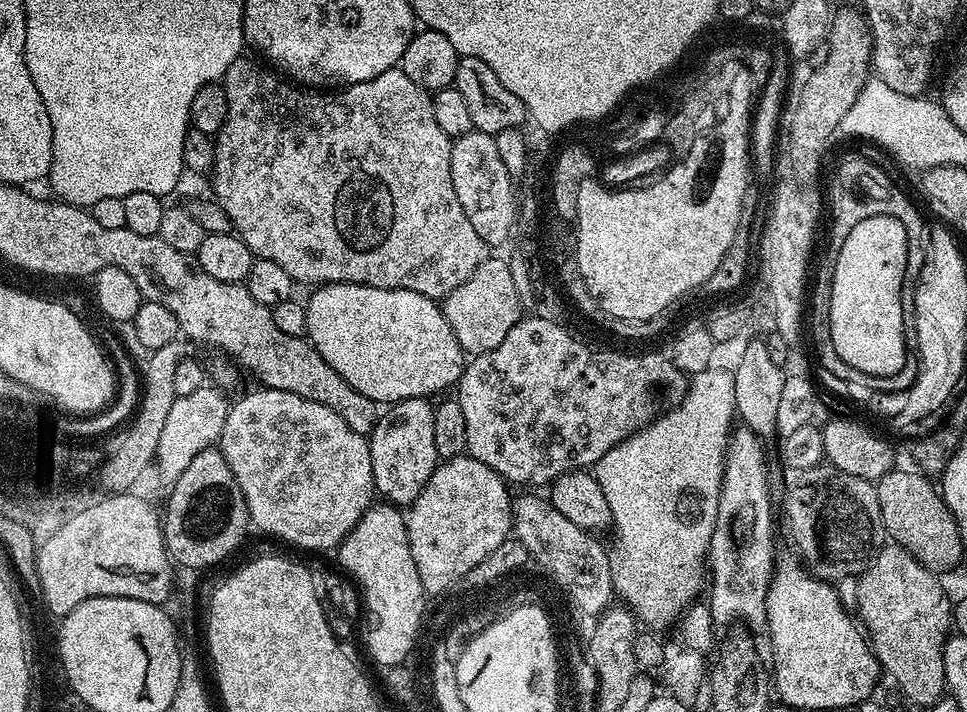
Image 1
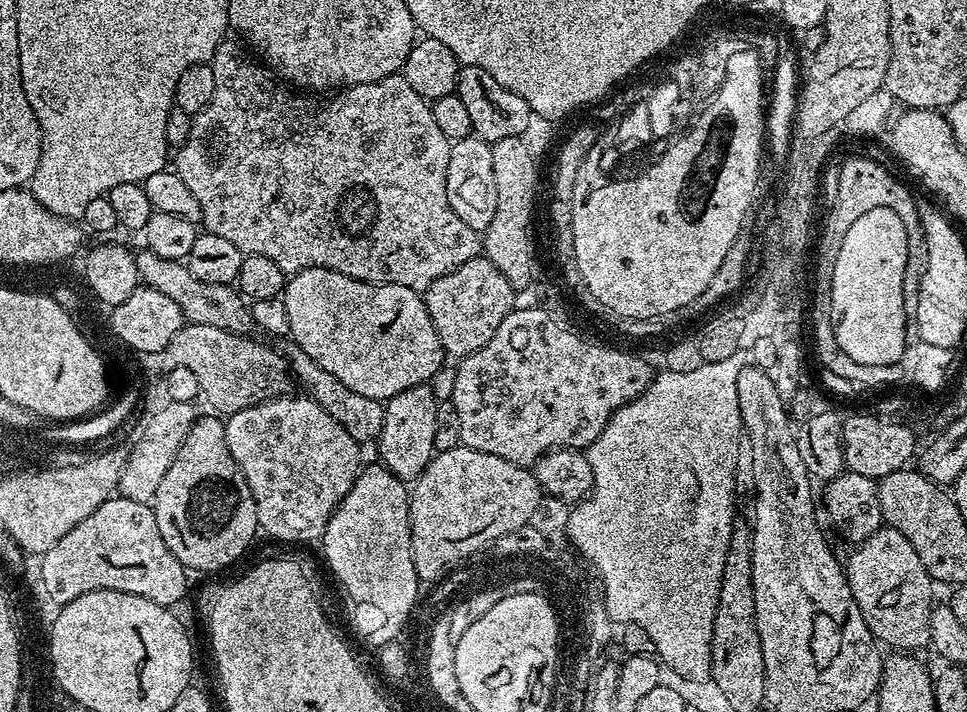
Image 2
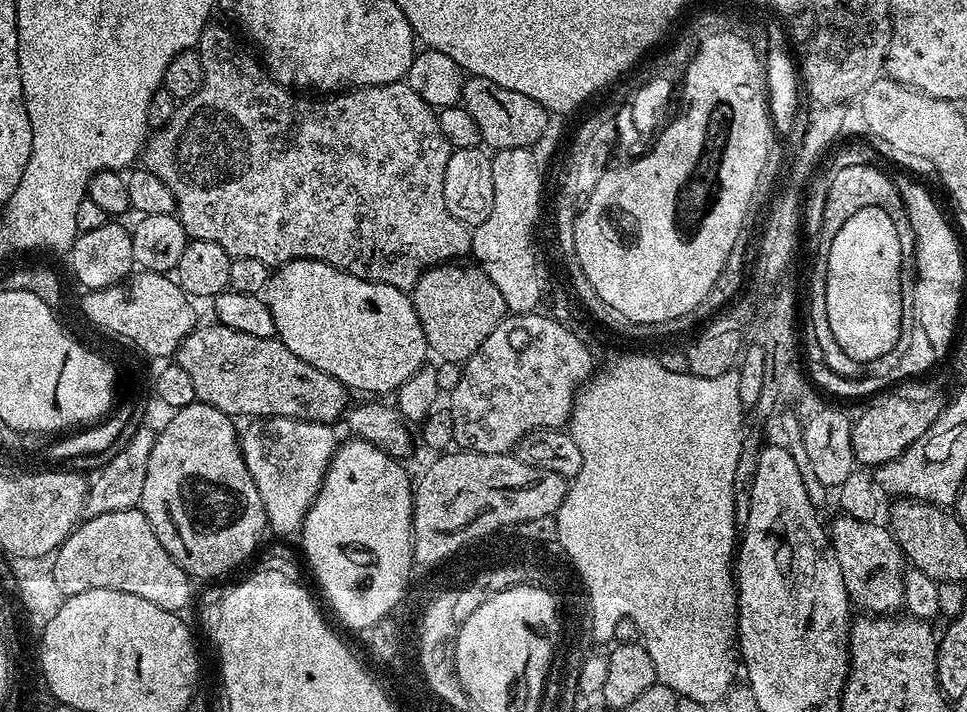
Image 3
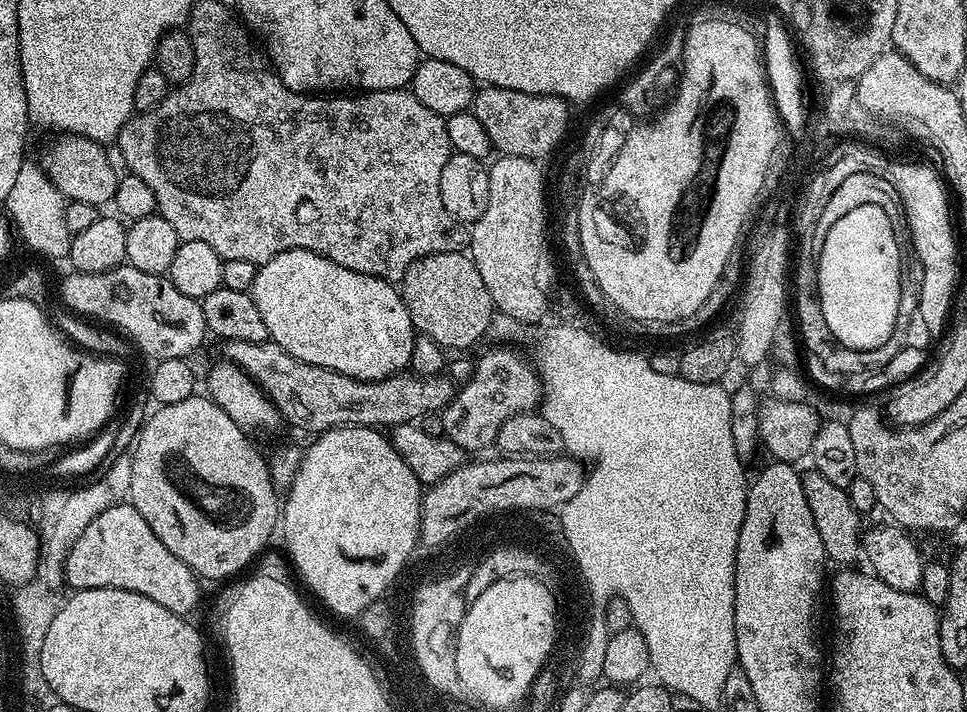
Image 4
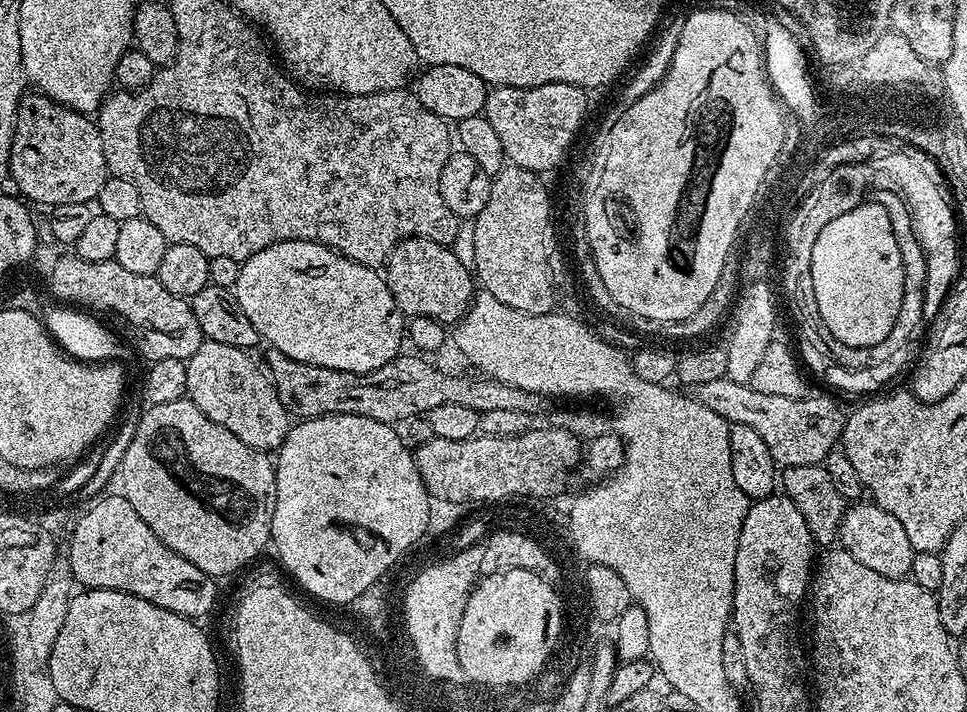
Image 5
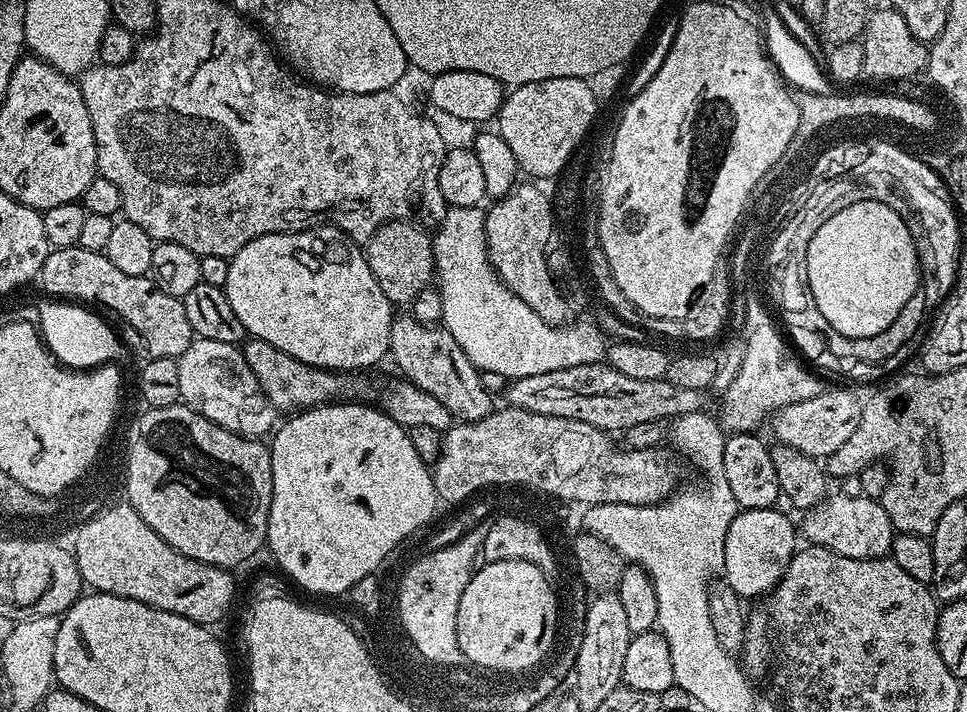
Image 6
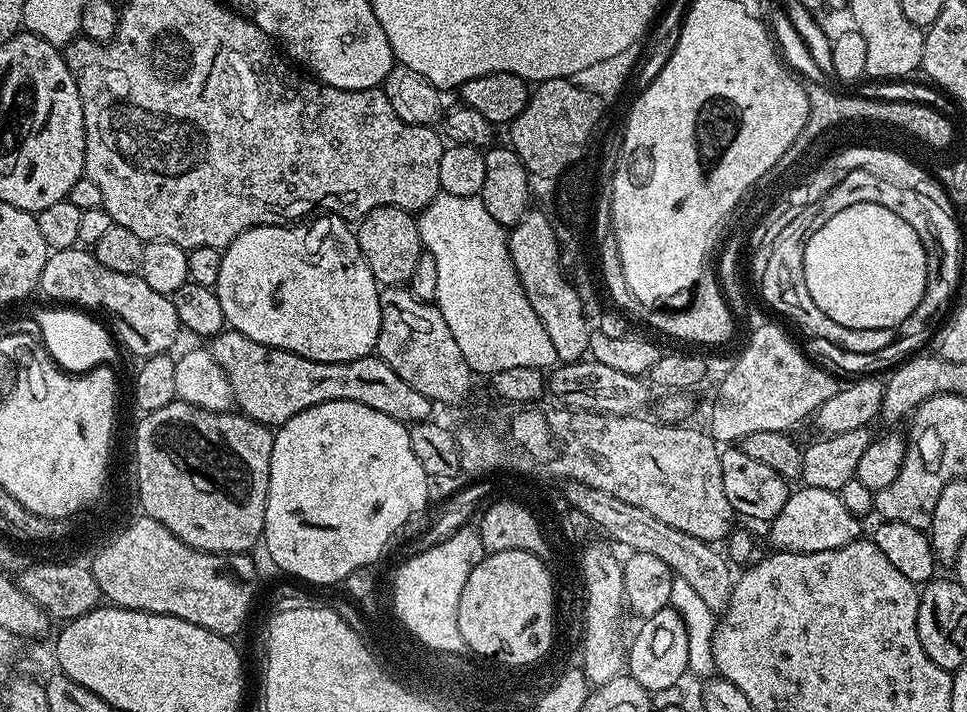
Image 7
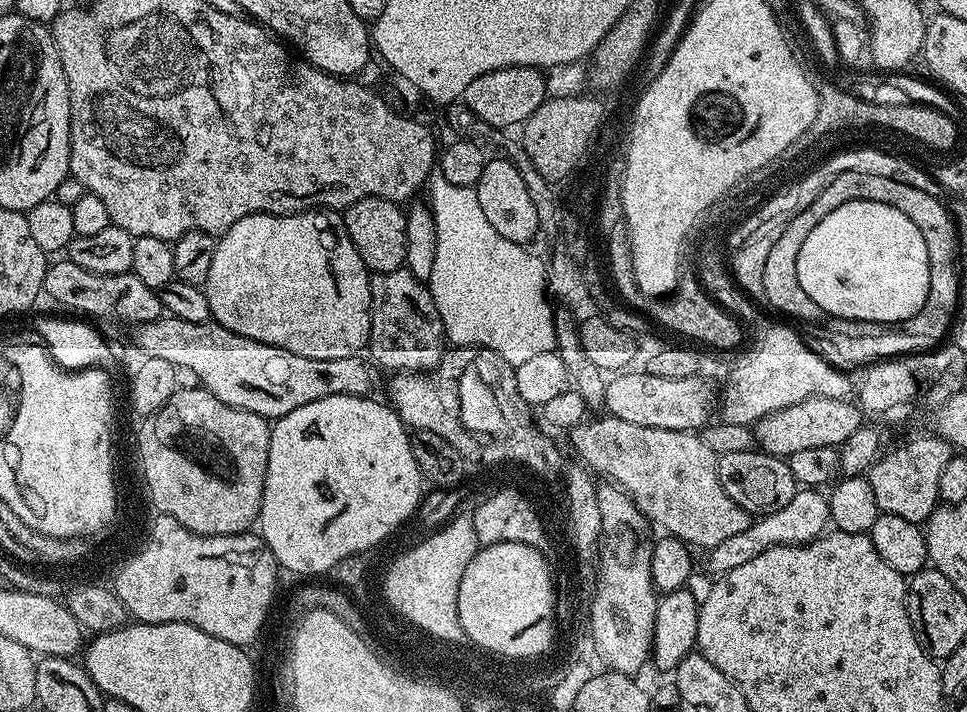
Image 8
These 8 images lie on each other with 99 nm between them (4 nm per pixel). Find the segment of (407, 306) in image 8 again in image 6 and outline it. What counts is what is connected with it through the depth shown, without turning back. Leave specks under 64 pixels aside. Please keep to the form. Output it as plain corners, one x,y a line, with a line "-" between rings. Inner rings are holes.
411,314
397,315
392,321
390,342
388,343
390,360
400,367
399,375
414,386
434,394
446,410
457,421
469,424
486,418
494,410
493,393
482,386
481,371
466,358
462,346
454,342
447,328
435,324
423,324

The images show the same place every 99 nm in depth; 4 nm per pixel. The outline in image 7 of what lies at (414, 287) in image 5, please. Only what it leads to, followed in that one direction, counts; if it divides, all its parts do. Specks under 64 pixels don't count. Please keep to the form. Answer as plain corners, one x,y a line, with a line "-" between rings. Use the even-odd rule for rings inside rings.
382,206
370,210
355,225
356,241
374,274
377,285
404,286
414,274
414,266
418,266
418,258
422,251
417,217
413,213
395,208

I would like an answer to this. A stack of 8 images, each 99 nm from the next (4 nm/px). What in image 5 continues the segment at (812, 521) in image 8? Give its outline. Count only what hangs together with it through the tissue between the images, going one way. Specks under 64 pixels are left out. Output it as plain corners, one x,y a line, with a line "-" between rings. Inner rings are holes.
856,502
845,507
844,517
840,523
838,537
839,547
849,552
862,566
870,566
877,574
886,574
888,578
905,579
912,571
912,554
910,538
906,538
906,530
902,522
897,522
882,506
875,502

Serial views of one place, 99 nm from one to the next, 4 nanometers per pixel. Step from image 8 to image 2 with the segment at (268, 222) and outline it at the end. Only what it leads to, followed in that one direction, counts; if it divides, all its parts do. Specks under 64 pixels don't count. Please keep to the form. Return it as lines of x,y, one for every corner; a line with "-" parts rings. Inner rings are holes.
307,268
287,277
282,299
286,306
291,343
310,354
310,358
314,358
326,374
334,374
334,378
338,378
342,386
354,390
354,394
366,394
366,398
386,402
394,394
410,390
410,386
429,383
433,379
431,376
439,370
440,363
446,360
423,295
406,286
367,284
325,268

